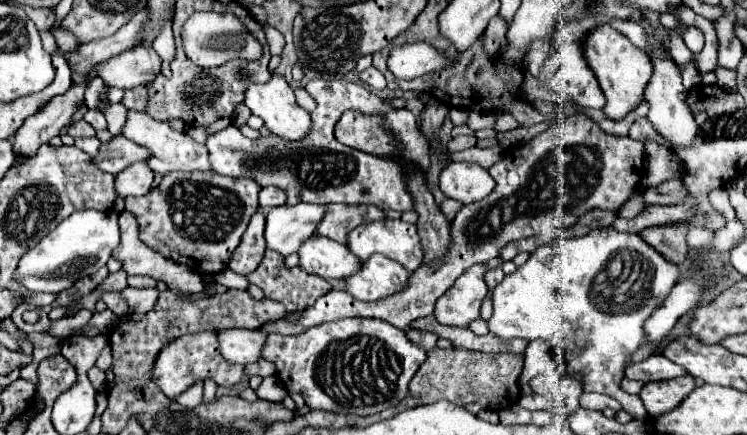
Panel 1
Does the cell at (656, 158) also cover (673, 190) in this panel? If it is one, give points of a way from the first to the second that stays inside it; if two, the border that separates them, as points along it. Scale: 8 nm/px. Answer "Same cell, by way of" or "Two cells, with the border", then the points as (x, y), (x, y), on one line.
Two cells, with the border (643, 189), (658, 186), (659, 184), (662, 184), (663, 182), (668, 182), (672, 179), (682, 179)

